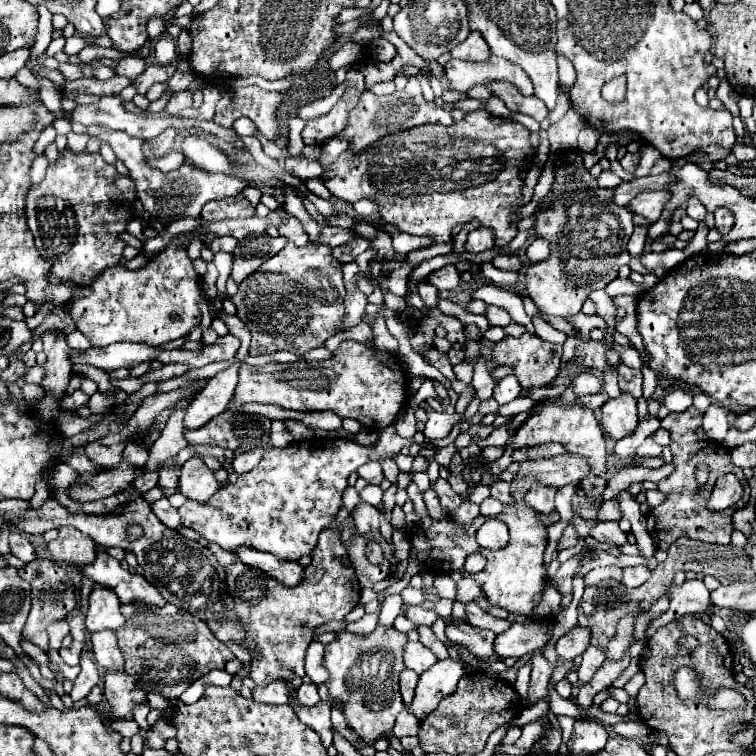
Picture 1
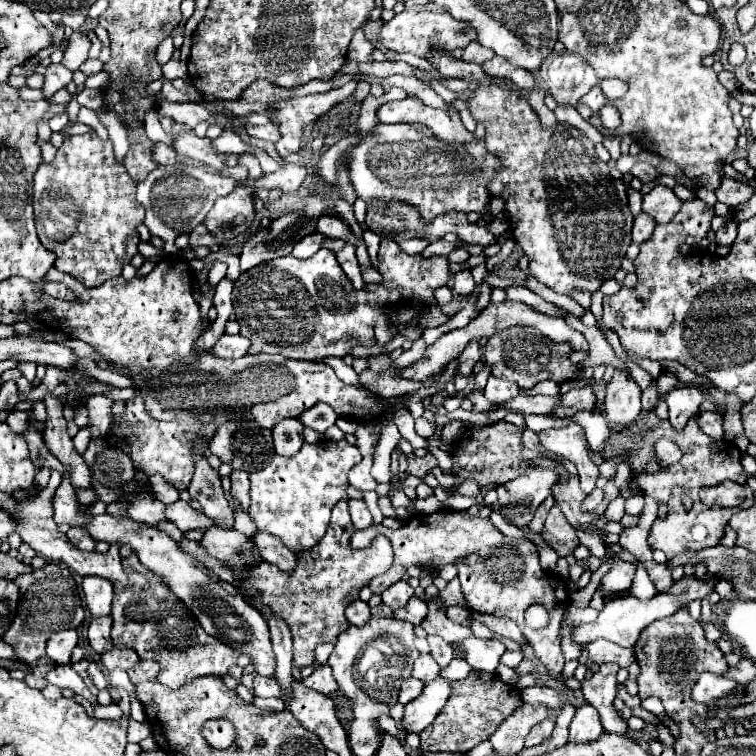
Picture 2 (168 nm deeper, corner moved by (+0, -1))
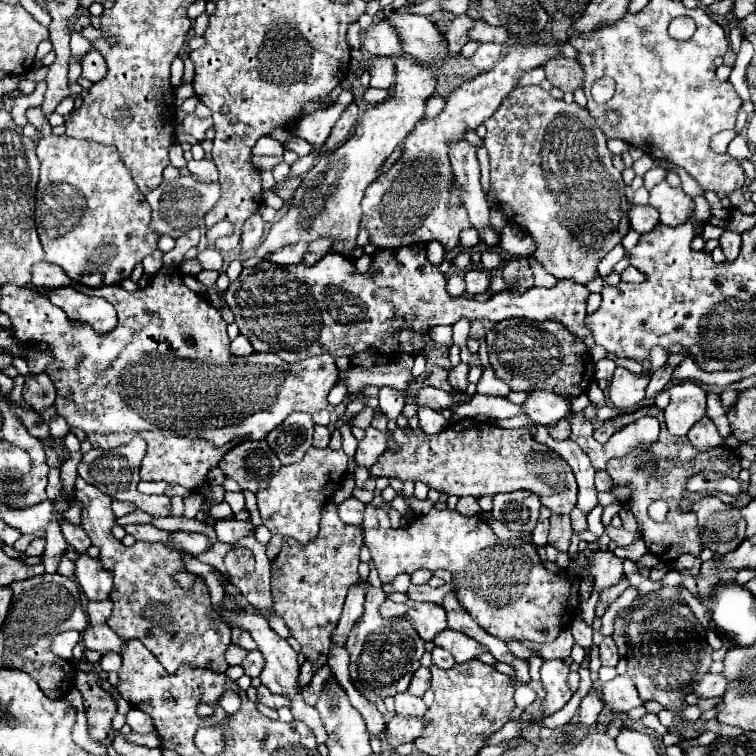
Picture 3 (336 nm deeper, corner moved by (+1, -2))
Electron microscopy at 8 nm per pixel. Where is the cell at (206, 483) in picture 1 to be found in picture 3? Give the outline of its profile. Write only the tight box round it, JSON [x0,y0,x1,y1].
[214,519,256,543]

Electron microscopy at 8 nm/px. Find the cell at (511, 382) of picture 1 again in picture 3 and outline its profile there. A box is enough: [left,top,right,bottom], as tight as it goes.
[476,365,510,397]

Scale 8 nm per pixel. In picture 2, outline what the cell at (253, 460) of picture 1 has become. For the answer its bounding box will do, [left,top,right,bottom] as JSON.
[231,470,249,512]

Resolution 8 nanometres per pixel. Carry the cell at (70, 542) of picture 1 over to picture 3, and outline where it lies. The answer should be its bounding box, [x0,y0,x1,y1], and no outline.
[62,523,90,553]

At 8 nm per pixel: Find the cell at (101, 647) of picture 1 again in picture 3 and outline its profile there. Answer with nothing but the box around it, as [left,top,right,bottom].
[86,599,112,625]

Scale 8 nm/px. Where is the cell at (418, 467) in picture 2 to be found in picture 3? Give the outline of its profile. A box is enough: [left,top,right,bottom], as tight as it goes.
[370,419,576,513]

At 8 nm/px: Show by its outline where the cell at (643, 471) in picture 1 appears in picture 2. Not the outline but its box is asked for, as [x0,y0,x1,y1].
[583,488,605,510]

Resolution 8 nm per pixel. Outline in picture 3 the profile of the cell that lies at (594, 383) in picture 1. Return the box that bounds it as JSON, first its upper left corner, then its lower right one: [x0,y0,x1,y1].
[522,391,570,425]

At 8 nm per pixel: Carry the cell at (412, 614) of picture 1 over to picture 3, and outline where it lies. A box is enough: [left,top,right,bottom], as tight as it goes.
[380,599,408,617]

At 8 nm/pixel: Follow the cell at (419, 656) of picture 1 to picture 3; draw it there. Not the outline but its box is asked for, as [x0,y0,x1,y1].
[408,667,430,697]

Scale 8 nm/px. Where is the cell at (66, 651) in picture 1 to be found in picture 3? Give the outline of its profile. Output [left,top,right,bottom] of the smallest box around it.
[126,731,160,749]

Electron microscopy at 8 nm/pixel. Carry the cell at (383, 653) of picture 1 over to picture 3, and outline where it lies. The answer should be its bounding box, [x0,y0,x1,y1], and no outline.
[346,585,424,703]

